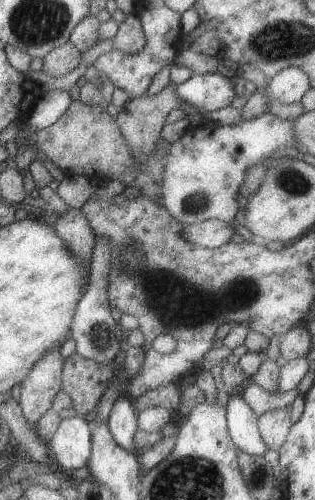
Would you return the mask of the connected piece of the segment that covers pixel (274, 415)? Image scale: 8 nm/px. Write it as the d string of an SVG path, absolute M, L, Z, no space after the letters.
M271 409L257 419L258 429L266 448L278 450L292 425L288 412L283 409Z

